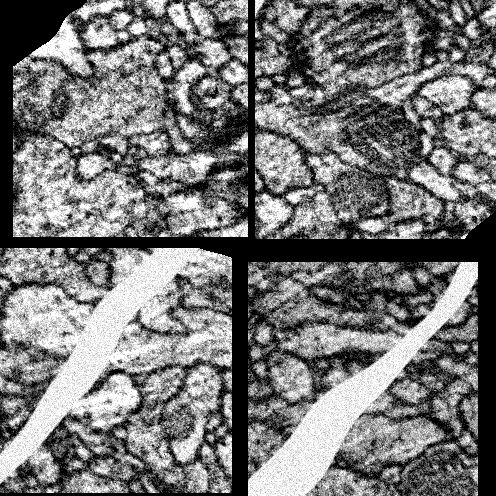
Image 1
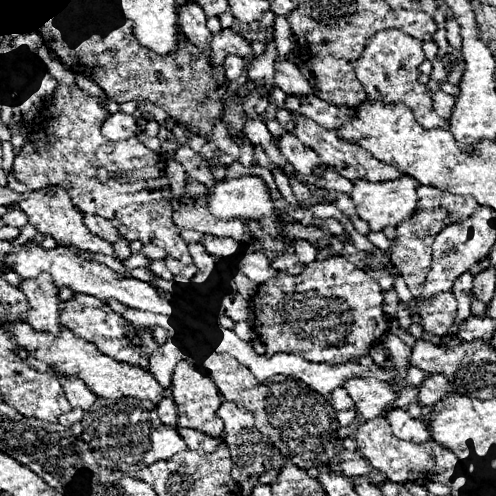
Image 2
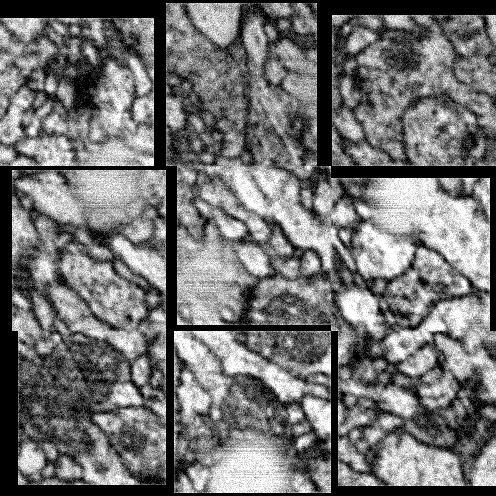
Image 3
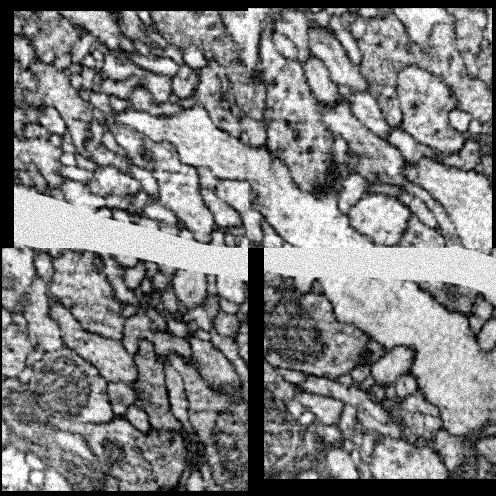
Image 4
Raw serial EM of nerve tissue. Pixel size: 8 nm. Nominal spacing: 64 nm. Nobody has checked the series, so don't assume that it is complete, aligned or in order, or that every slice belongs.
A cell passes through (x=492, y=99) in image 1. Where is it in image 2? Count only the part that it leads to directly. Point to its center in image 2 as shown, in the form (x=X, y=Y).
(x=405, y=427)

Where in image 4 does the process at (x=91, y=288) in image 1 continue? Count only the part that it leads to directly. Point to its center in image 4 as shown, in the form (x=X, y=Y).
(x=425, y=101)

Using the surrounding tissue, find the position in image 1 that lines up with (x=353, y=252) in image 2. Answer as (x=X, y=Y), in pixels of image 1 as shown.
(x=90, y=461)

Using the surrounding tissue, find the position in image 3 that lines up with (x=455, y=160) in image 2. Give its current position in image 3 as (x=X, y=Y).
(x=465, y=239)

